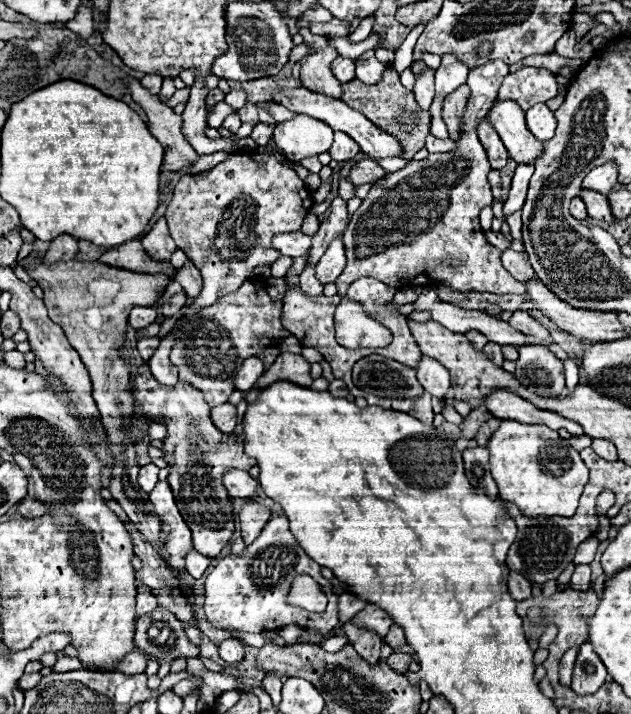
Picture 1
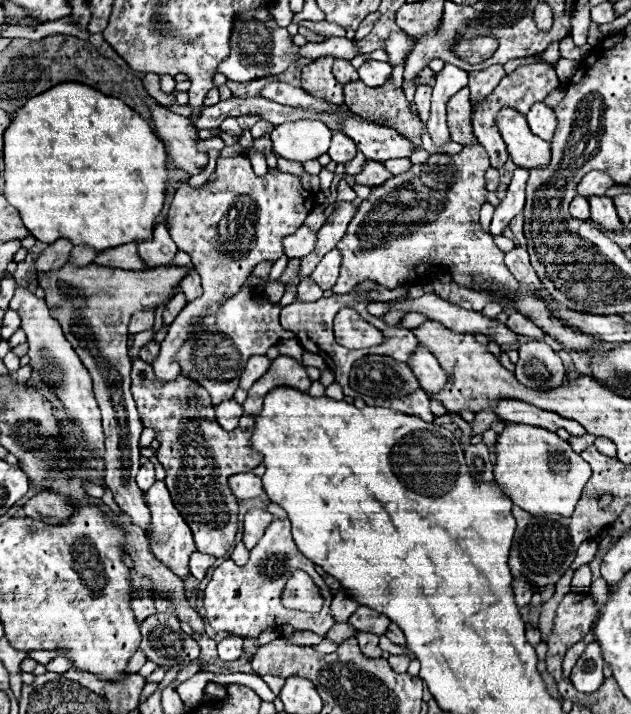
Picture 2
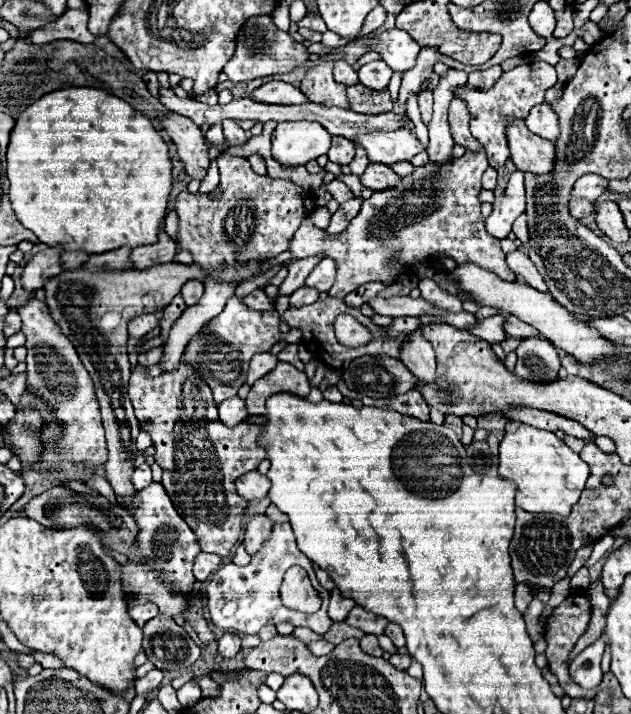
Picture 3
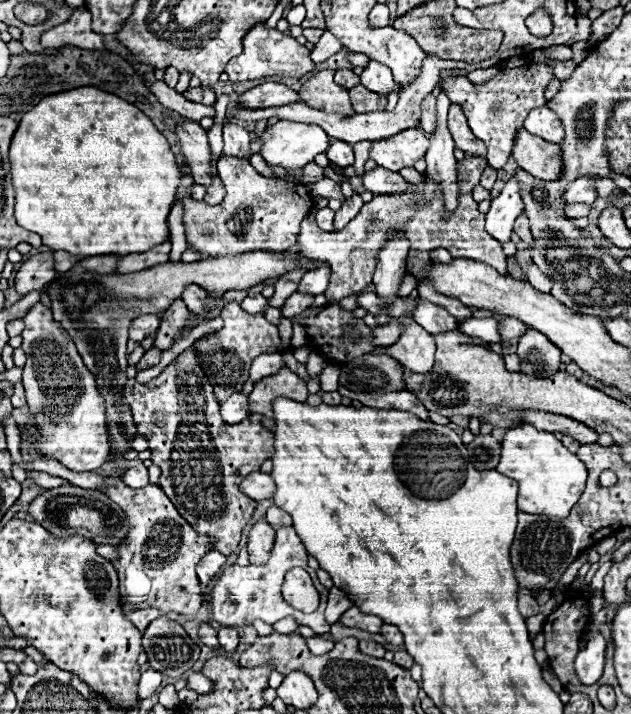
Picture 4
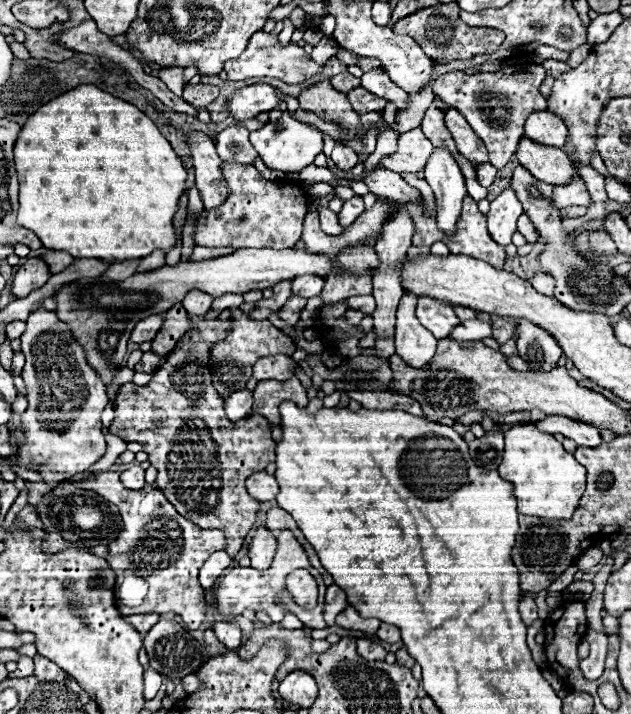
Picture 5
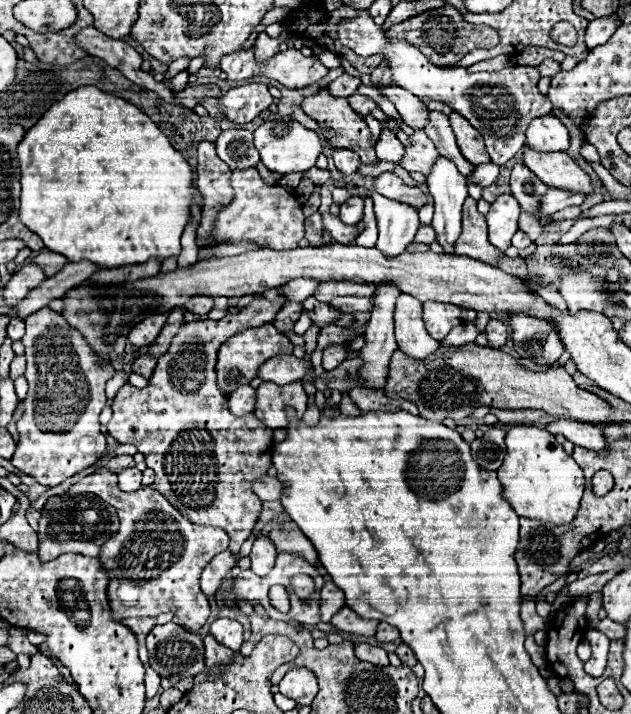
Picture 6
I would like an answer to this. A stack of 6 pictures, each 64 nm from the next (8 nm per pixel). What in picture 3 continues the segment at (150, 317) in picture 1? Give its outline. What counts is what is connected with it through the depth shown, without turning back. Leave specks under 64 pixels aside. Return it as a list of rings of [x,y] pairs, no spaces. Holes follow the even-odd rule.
[[[140,314],[128,322],[128,332],[132,338],[142,338],[156,326],[156,316],[154,314]]]

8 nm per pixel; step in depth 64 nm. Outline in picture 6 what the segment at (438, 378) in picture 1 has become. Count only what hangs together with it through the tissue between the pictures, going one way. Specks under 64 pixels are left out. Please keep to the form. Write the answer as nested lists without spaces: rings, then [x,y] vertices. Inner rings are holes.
[[[402,294],[396,302],[394,320],[396,320],[396,342],[400,352],[414,358],[416,362],[422,362],[438,350],[440,342],[426,334],[422,322],[422,302],[418,298]]]

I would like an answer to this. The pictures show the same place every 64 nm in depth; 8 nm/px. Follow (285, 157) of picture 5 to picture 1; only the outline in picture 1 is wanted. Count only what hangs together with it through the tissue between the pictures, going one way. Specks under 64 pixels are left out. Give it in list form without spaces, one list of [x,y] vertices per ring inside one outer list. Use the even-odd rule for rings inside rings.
[[[294,116],[292,120],[280,122],[274,128],[274,140],[284,156],[292,162],[300,162],[306,156],[318,156],[328,152],[334,130],[310,116]]]

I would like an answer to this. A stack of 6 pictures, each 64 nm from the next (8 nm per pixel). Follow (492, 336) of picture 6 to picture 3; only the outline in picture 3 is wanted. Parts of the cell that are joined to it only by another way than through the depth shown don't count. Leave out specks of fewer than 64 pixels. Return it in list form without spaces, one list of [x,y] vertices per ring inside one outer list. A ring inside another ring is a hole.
[[[512,314],[506,316],[504,332],[506,332],[510,338],[528,338],[530,334],[538,334],[538,330],[534,330],[534,326],[522,322],[520,318],[516,318],[516,316],[512,316]]]

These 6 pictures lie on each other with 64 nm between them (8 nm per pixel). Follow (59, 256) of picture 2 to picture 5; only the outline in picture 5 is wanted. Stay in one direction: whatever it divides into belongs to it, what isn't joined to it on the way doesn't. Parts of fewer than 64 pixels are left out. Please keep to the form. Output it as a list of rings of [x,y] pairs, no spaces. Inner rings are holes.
[[[28,258],[20,270],[14,274],[12,280],[12,294],[16,298],[22,298],[26,294],[30,294],[32,290],[38,290],[38,286],[44,286],[50,278],[50,268],[46,266],[46,262],[42,262],[42,258]]]

